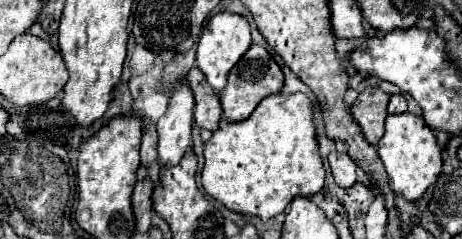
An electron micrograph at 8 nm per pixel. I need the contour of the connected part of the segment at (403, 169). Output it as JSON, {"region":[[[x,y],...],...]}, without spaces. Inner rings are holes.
{"region":[[[401,94],[391,96],[387,110],[389,114],[397,114],[397,116],[387,116],[385,134],[377,144],[377,152],[379,152],[379,158],[383,160],[385,172],[389,174],[391,188],[395,190],[395,194],[403,196],[409,202],[417,202],[425,194],[425,190],[437,182],[441,174],[441,168],[443,168],[441,148],[437,146],[435,134],[425,124],[425,120],[411,112],[405,112],[407,100]]]}

